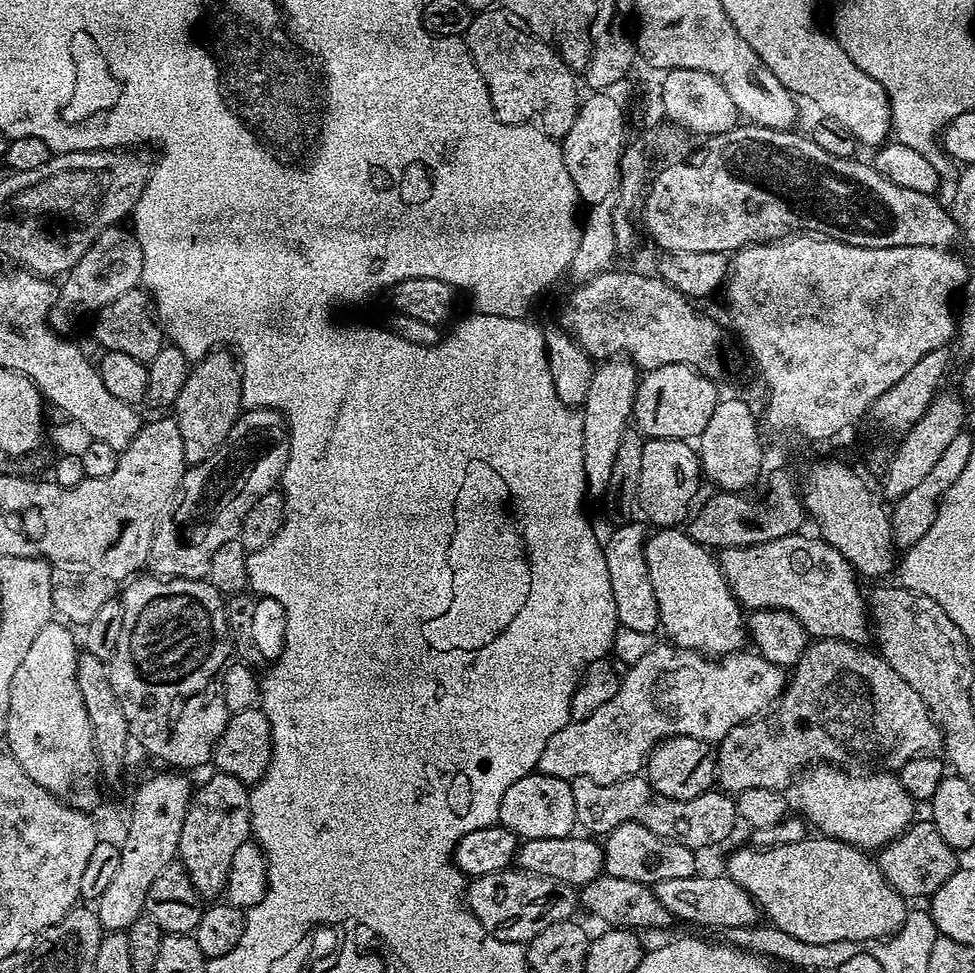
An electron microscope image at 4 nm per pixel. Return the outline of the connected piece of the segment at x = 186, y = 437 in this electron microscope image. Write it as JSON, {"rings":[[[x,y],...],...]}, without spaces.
{"rings":[[[217,350],[208,353],[203,360],[195,361],[174,405],[174,419],[182,433],[185,465],[201,464],[210,459],[226,442],[241,411],[242,368],[237,357],[231,351]]]}

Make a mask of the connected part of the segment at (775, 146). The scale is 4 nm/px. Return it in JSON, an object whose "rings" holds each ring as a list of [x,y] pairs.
{"rings":[[[745,123],[737,126],[721,136],[713,136],[700,149],[693,151],[691,155],[682,160],[668,162],[660,173],[653,175],[644,197],[644,207],[642,209],[642,224],[648,227],[648,232],[652,235],[654,243],[660,247],[661,253],[681,252],[682,250],[698,250],[699,252],[723,252],[725,254],[735,254],[741,248],[748,247],[749,244],[770,244],[773,240],[786,240],[789,236],[799,236],[801,234],[815,234],[827,236],[829,240],[846,242],[850,246],[862,246],[863,248],[889,248],[890,246],[930,246],[931,248],[948,248],[955,240],[958,240],[958,229],[956,219],[952,217],[951,211],[944,208],[936,201],[935,195],[927,196],[918,194],[918,190],[905,190],[902,186],[894,186],[871,163],[863,164],[860,158],[847,160],[846,158],[834,158],[826,154],[826,150],[812,141],[811,135],[799,136],[799,131],[770,130],[760,128],[757,124]]]}

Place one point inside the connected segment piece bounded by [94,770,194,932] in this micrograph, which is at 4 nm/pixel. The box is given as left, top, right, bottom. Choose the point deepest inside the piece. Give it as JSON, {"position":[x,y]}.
{"position":[154,829]}

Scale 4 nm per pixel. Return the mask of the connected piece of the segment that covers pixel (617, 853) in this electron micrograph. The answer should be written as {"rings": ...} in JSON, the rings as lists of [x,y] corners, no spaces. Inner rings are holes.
{"rings":[[[626,822],[607,833],[603,837],[602,847],[604,849],[604,872],[614,878],[626,878],[626,882],[654,886],[658,882],[666,882],[670,878],[690,878],[697,875],[698,872],[698,868],[696,868],[697,853],[693,849],[682,846],[673,840],[663,840],[658,834],[654,834],[654,830],[646,830],[646,826],[642,826],[638,822]]]}

